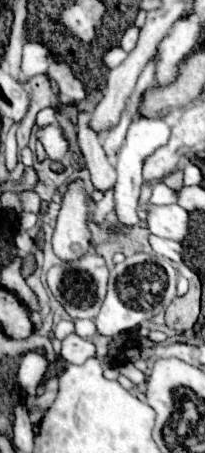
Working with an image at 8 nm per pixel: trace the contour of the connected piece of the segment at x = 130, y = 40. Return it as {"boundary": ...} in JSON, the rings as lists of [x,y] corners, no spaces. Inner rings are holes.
{"boundary":[[[130,25],[130,27],[126,29],[126,33],[124,33],[122,41],[120,41],[120,47],[122,47],[126,53],[134,49],[134,45],[136,45],[136,41],[138,41],[138,33],[140,33],[140,29],[138,29],[136,25]]]}

